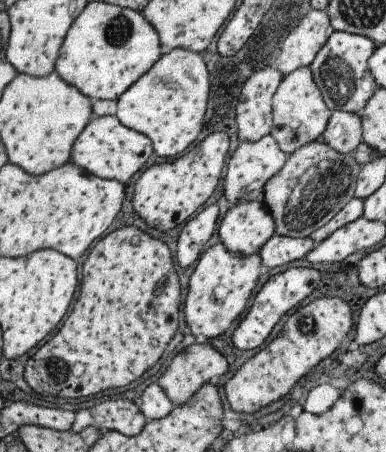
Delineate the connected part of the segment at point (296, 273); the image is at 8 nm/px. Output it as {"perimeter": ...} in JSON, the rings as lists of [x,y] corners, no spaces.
{"perimeter":[[[290,268],[283,273],[273,275],[256,293],[254,303],[252,303],[250,311],[246,313],[246,317],[236,325],[232,337],[234,345],[240,350],[258,349],[262,343],[266,343],[274,325],[290,309],[294,309],[302,299],[306,299],[310,293],[314,293],[318,283],[320,283],[320,271],[316,271],[316,269]]]}

